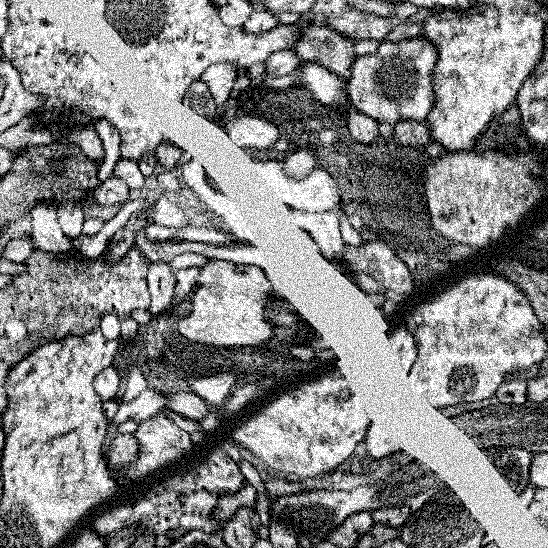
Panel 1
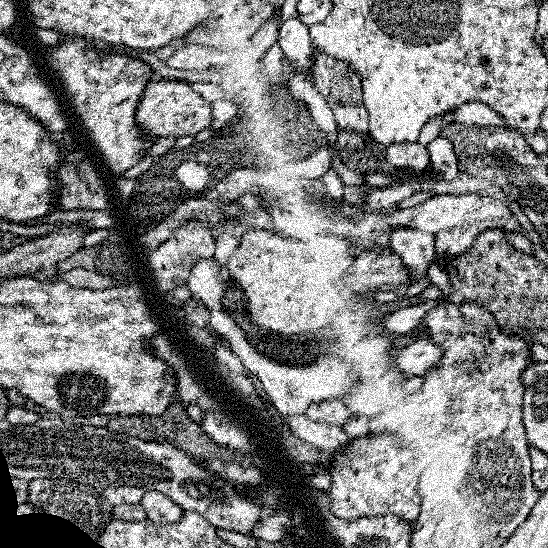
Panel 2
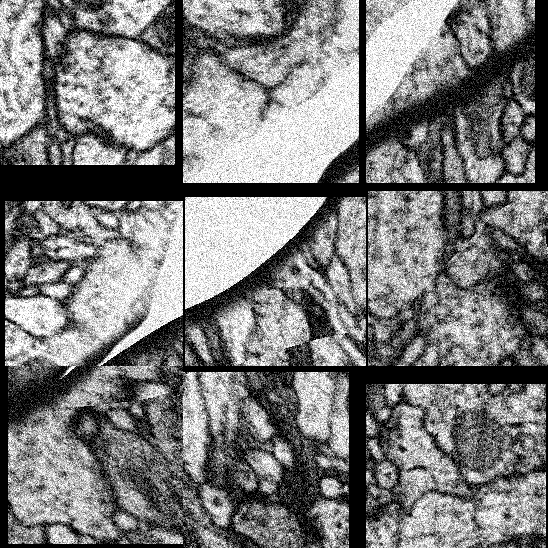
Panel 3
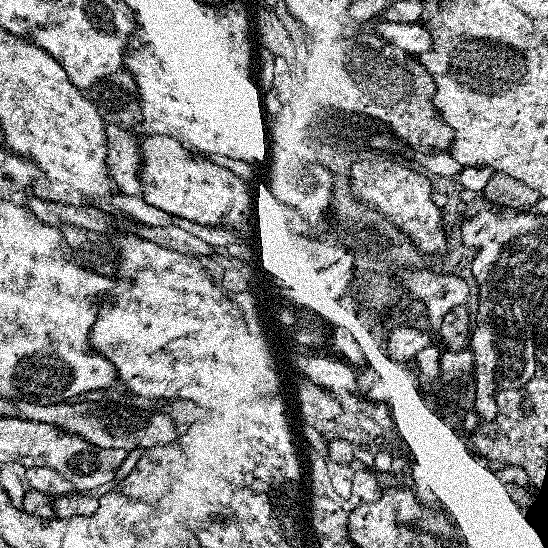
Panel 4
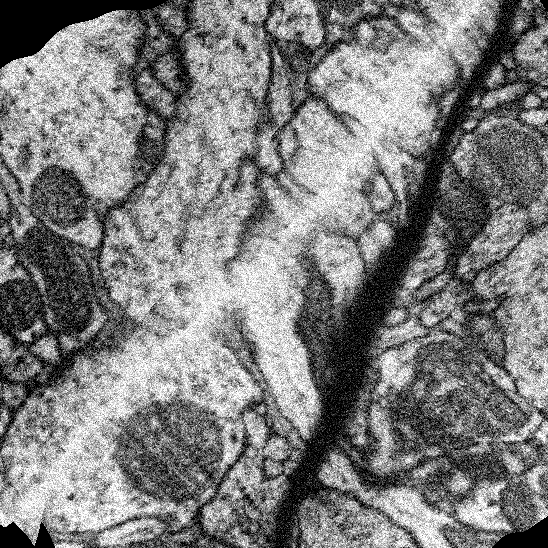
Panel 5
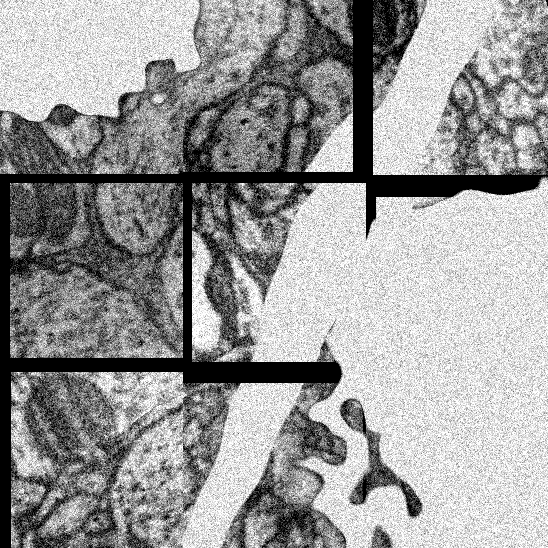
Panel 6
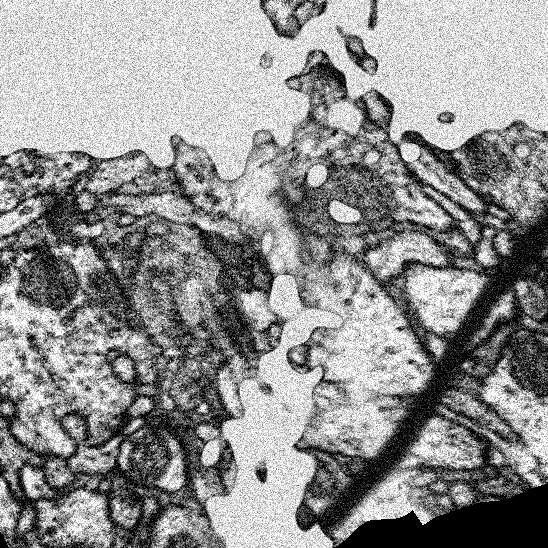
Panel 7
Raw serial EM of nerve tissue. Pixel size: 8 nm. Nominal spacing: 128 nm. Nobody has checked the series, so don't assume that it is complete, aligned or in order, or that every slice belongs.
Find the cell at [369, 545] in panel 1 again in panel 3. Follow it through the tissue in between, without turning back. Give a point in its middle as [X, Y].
[530, 132]

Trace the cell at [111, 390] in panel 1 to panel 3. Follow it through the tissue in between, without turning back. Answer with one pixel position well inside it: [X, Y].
[329, 487]

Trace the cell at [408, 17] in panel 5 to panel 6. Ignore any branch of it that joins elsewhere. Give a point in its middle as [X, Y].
[460, 91]

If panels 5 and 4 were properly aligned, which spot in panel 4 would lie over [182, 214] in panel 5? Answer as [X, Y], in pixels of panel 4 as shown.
[161, 280]

